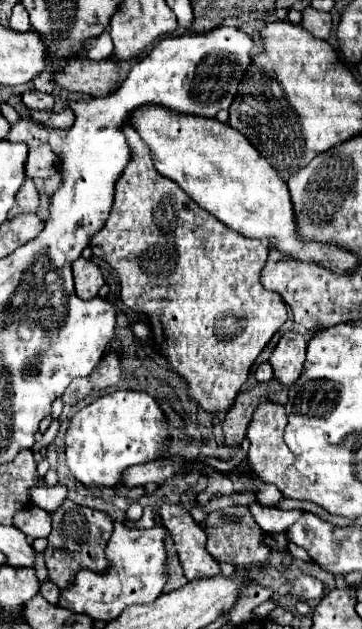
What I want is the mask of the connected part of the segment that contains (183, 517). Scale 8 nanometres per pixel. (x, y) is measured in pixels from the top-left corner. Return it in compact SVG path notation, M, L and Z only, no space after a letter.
M161 505L159 513L175 543L179 561L185 569L185 577L189 583L221 573L217 561L211 559L211 555L205 551L205 531L191 519L187 509L177 509L175 505Z

